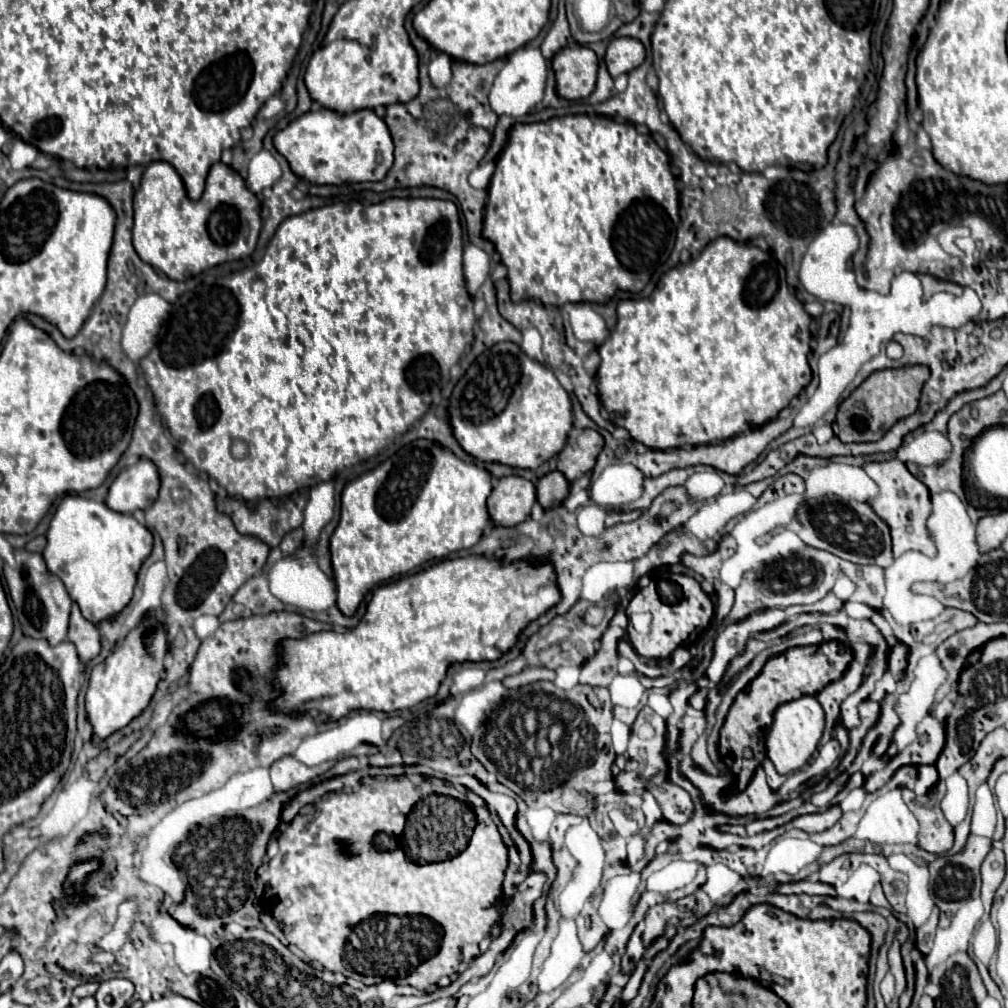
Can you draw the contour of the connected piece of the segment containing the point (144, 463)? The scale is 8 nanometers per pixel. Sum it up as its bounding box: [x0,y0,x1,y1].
[105,460,159,514]

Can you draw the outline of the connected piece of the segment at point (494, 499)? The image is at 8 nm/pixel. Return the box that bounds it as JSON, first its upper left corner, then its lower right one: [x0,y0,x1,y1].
[487,476,535,528]

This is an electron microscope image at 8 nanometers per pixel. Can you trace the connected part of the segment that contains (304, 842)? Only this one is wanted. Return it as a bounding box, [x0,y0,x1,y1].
[263,778,509,990]

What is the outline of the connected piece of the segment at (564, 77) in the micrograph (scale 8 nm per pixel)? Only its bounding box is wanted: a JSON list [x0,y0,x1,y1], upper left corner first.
[551,46,597,100]

